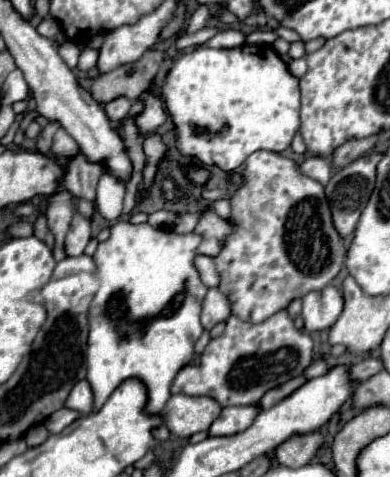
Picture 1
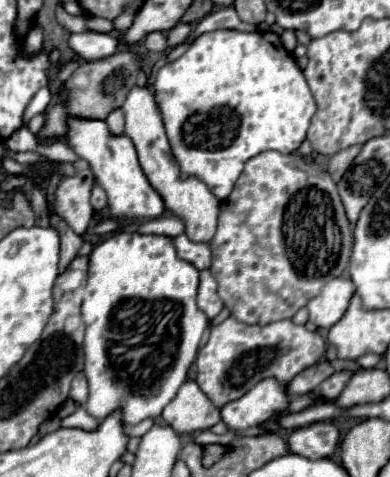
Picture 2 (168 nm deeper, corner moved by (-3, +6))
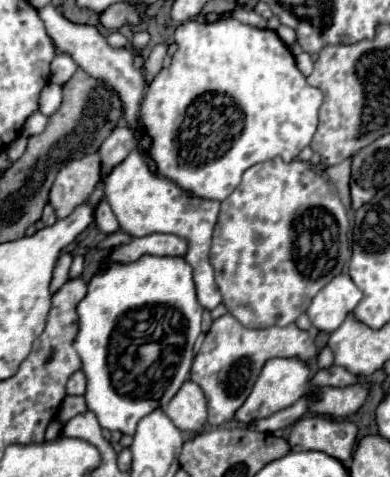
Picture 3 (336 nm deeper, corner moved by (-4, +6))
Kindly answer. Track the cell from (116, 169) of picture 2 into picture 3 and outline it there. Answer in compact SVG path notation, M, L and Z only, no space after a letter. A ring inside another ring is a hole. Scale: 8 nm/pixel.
M138 150L130 152L130 156L122 164L118 164L118 168L114 168L114 172L106 178L106 200L112 212L116 214L120 228L134 238L148 236L154 232L176 234L184 238L188 242L188 250L182 258L194 268L198 302L206 310L214 310L222 302L220 290L214 280L214 268L208 262L210 240L212 240L212 230L218 218L220 202L192 196L186 190L182 190L178 184L174 184L172 180L166 180L160 174L154 174Z

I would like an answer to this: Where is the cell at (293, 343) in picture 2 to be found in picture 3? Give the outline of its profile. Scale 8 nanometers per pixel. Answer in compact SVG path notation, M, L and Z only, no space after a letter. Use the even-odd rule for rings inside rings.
M224 314L222 318L214 320L190 370L190 380L196 382L206 396L208 424L220 426L224 422L234 420L236 410L248 398L266 360L278 356L298 356L300 360L308 362L316 354L318 348L314 340L308 336L308 332L300 330L296 324L288 324L284 328L274 326L264 330L252 330L252 328L244 328L230 314Z

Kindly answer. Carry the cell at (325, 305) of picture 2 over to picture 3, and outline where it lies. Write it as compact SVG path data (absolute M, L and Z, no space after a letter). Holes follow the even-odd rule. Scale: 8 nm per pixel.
M338 274L328 282L308 306L312 324L322 332L334 332L344 318L356 308L362 298L362 290L350 280L348 274Z

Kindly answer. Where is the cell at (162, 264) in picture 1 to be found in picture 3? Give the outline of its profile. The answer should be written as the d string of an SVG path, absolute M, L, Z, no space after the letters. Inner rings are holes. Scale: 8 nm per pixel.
M142 256L140 260L132 262L132 264L106 264L102 268L102 272L94 274L94 278L88 282L88 294L86 298L78 304L78 334L74 338L74 348L80 356L80 362L82 362L82 372L84 372L84 366L86 366L86 404L88 404L88 410L92 410L100 422L102 428L108 428L108 430L120 430L122 434L128 434L128 436L134 436L134 430L136 430L136 424L142 416L150 414L154 408L164 408L172 396L180 390L180 386L188 380L188 374L190 374L190 366L192 366L192 360L194 360L194 352L192 352L192 346L200 334L200 322L202 322L202 306L198 304L196 300L196 290L194 290L194 280L192 280L192 268L190 264L184 260L184 258L168 258L168 256Z

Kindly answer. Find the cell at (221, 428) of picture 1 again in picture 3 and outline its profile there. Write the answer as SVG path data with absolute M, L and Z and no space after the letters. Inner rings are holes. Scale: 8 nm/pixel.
M270 358L264 364L250 396L246 398L242 408L236 412L236 420L240 424L248 424L252 420L272 416L272 414L292 406L294 402L298 402L308 390L310 390L310 368L306 362L302 362L300 358Z

